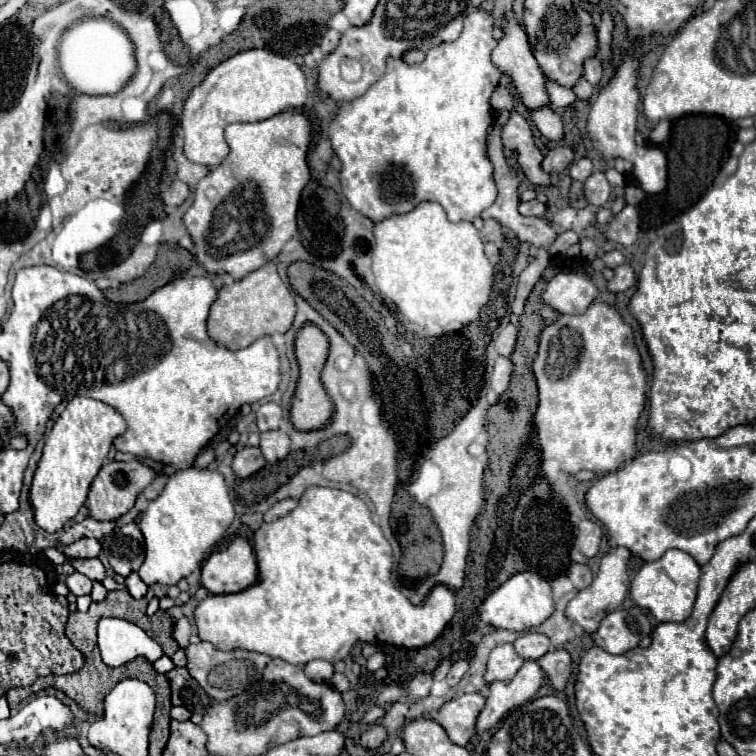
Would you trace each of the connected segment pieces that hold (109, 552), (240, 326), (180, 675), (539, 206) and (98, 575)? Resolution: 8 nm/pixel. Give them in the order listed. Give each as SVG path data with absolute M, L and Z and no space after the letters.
M137 523L117 527L109 537L101 539L101 545L113 571L123 577L139 571L145 559L145 541Z
M267 263L261 269L249 273L245 279L219 289L217 299L213 301L209 311L207 333L217 345L237 351L249 347L253 341L265 335L285 333L291 327L293 317L295 317L293 295L277 275L275 263Z
M175 667L169 673L165 673L171 685L171 703L181 705L189 709L191 713L203 713L203 709L209 705L207 693L193 681L189 671L185 667Z
M521 201L519 203L519 213L521 215L533 215L533 217L543 217L547 213L547 205L541 201Z
M97 557L95 559L69 559L69 561L79 573L87 575L91 581L103 581L105 579L105 567Z

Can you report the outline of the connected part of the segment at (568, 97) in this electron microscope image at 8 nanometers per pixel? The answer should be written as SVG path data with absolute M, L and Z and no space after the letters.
M547 81L547 91L549 91L549 97L551 97L551 107L559 107L559 109L565 109L569 105L573 105L577 101L577 95L573 93L573 89L567 89L567 87L561 87L553 81Z

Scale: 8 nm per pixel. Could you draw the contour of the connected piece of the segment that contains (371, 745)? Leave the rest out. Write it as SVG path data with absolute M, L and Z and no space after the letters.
M373 725L373 727L369 727L363 735L361 735L361 747L365 747L365 749L379 749L381 747L381 743L385 741L385 729L381 727L381 725Z

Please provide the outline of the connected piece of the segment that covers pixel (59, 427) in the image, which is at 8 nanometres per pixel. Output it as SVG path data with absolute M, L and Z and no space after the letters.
M73 397L59 421L45 437L43 455L37 463L33 483L29 489L29 505L33 509L35 525L47 533L55 533L69 523L87 501L89 487L107 459L109 447L117 435L125 431L123 417L107 403L89 397Z

